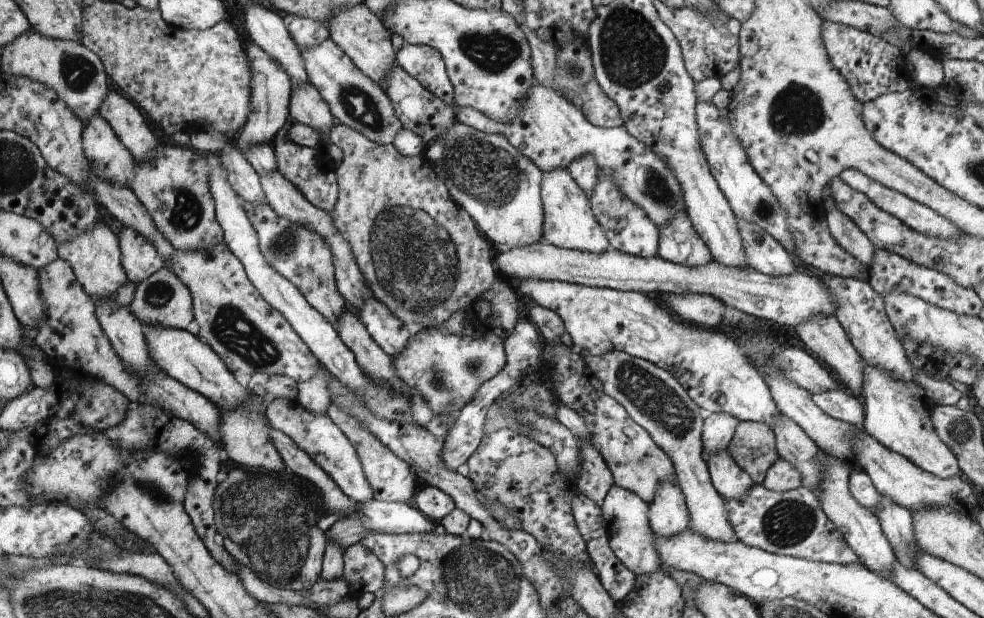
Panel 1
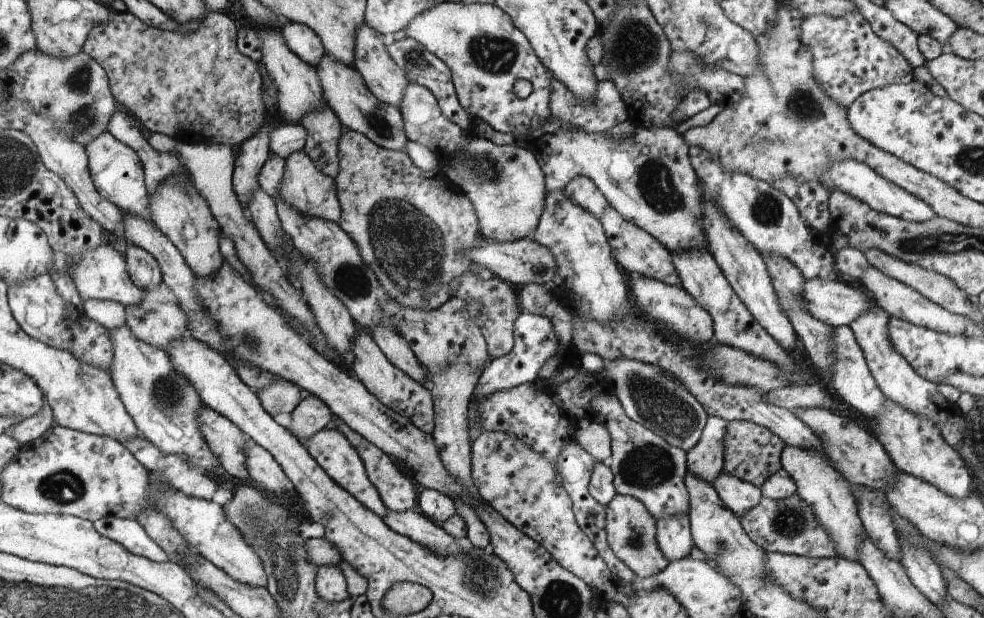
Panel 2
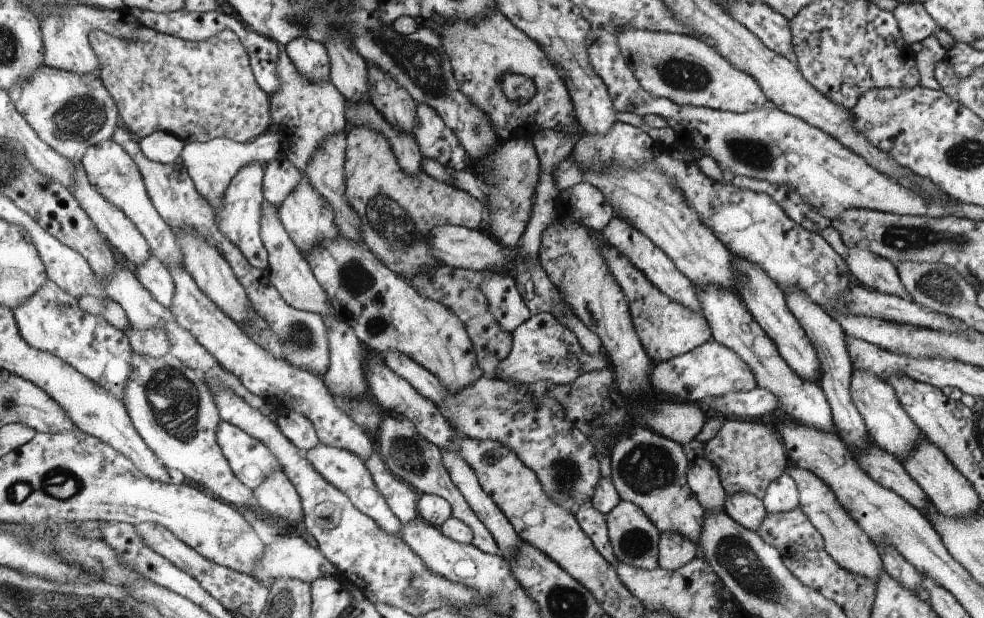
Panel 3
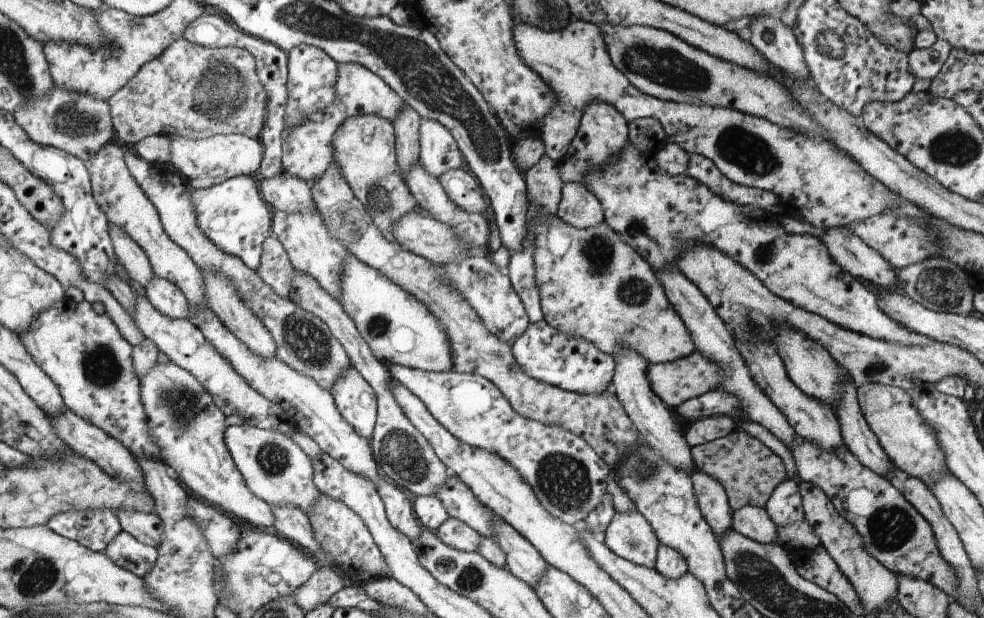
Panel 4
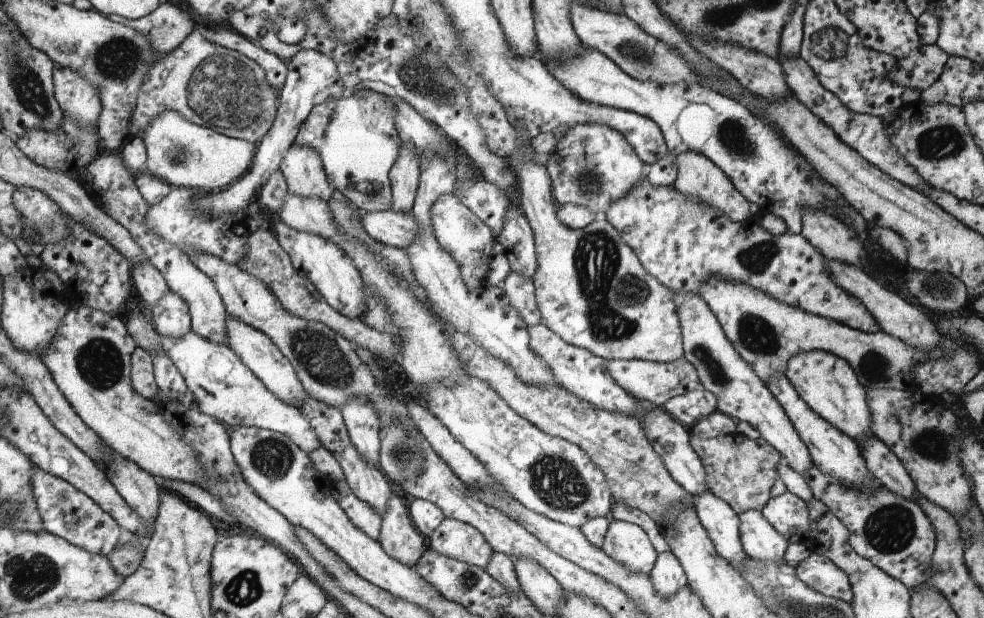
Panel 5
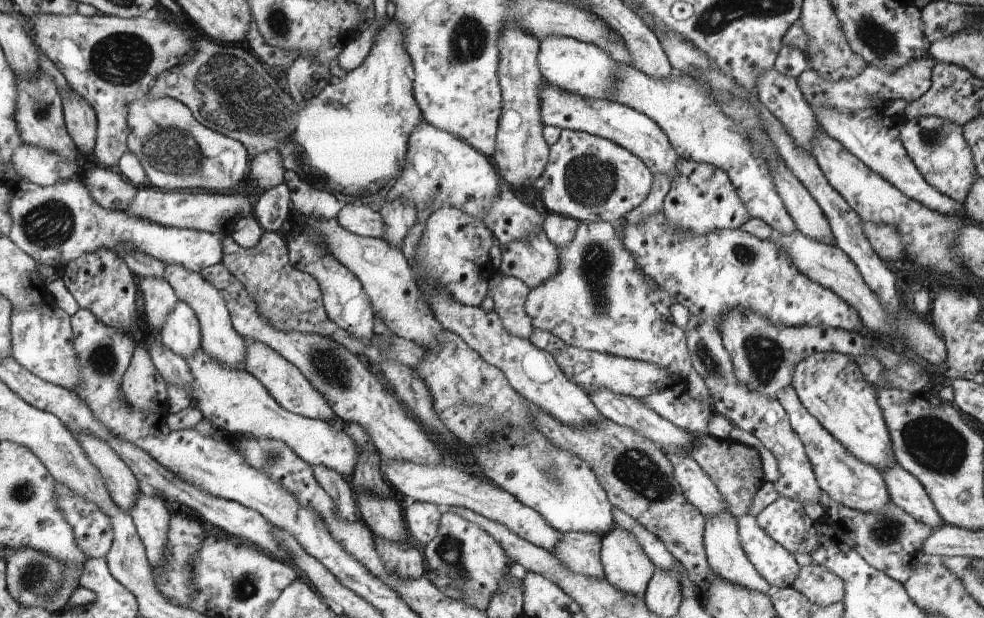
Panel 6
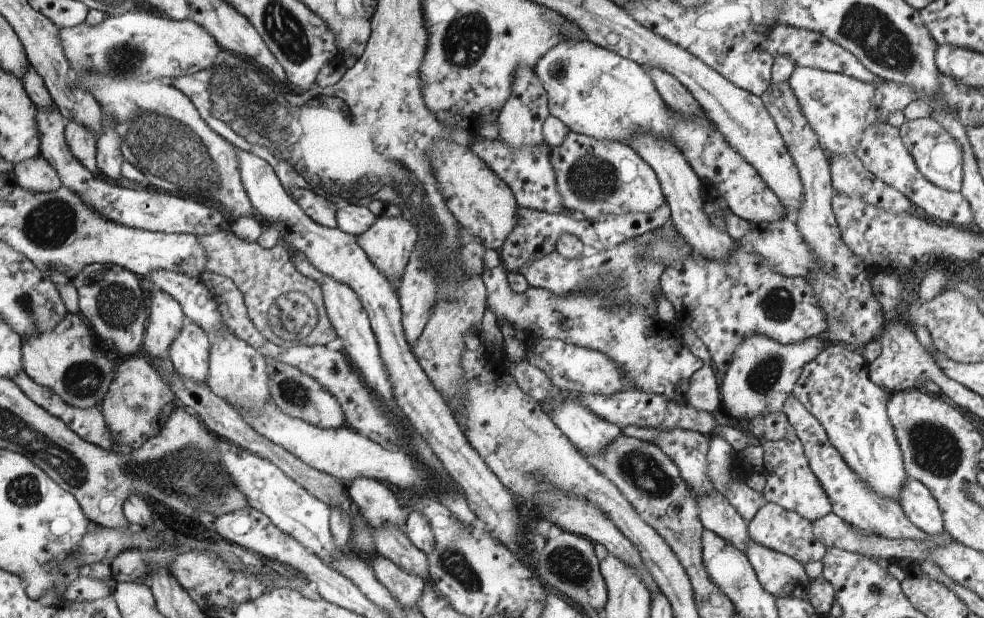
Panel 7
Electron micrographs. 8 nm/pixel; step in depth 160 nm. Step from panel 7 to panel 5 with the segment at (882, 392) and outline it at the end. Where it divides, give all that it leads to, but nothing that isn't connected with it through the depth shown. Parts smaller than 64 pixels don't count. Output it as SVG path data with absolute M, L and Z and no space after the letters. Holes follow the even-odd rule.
M826 351L801 352L790 357L784 373L802 400L818 416L845 432L858 444L872 434L871 414L866 404L867 389L859 383L857 375L846 360Z

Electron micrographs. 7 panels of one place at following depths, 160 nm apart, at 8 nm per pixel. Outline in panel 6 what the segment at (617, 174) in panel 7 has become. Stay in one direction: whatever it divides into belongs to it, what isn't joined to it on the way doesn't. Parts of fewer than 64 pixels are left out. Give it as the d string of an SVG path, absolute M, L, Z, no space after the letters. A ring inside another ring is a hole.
M561 130L557 144L549 146L549 164L539 181L542 202L549 213L573 217L581 223L614 222L625 218L631 211L650 199L653 172L640 157L613 141L583 131Z

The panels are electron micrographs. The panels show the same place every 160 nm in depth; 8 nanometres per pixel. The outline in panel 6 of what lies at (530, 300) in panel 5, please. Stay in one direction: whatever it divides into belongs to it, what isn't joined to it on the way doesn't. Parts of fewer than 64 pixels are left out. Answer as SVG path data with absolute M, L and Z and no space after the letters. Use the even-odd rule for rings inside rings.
M504 276L501 284L490 292L495 303L495 312L500 316L503 328L509 334L529 339L533 332L531 319L525 312L525 303L530 289L522 280Z

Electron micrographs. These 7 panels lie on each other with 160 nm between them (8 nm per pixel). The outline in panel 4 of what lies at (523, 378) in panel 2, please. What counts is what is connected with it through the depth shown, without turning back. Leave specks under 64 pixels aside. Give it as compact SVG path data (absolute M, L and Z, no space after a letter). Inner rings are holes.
M544 318L529 327L512 342L513 355L518 366L529 377L557 386L566 391L585 394L600 394L612 389L613 374L616 367L614 356L602 352L595 344L585 338L558 332Z

